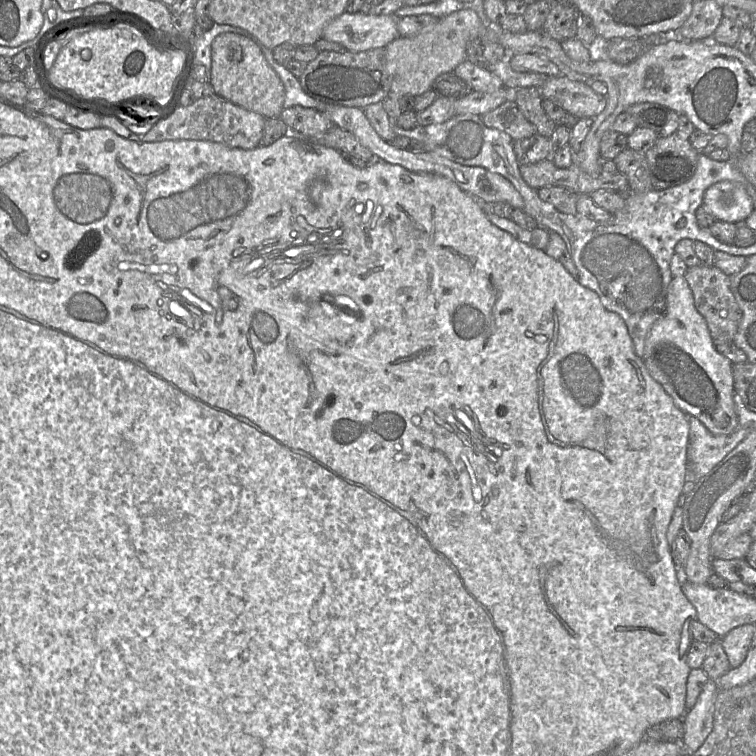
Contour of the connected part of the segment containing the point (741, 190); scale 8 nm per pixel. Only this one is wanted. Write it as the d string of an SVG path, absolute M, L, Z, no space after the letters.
M720 181L704 193L702 206L717 221L745 224L755 209L750 195L743 185L733 181Z

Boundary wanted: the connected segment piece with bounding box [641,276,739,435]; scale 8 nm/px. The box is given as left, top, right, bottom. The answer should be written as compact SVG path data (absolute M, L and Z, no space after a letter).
M676 276L671 280L665 311L649 330L641 358L651 377L687 416L697 418L714 435L729 435L738 428L733 363L717 351L707 323L697 311L693 293L684 277Z

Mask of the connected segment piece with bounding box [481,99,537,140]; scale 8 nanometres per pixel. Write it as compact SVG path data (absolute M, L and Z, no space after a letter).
M513 99L481 116L485 126L508 134L513 140L531 137L537 133Z

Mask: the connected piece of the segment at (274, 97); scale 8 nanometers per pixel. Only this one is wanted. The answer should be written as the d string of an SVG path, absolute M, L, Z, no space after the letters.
M225 32L215 37L211 46L211 68L208 81L217 95L248 111L258 113L264 118L277 118L284 109L285 89L281 79L268 64L261 49L243 35Z

